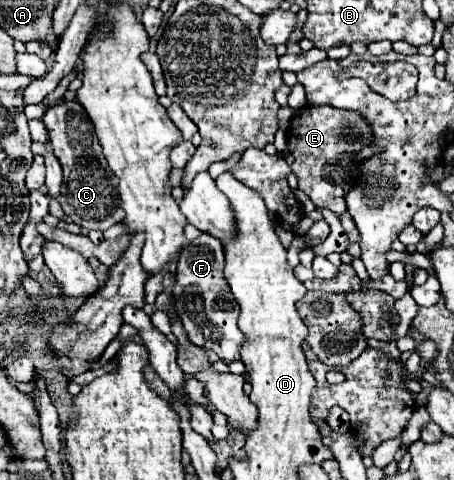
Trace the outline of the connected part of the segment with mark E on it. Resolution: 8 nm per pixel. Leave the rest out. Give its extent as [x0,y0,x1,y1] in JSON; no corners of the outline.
[288,107,370,215]

